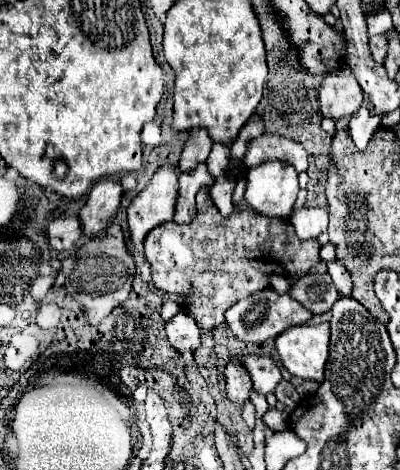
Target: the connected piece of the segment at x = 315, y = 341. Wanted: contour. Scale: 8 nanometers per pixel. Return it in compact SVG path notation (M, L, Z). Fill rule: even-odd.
M329 322L293 326L281 332L275 338L275 350L289 374L321 382L329 354Z

